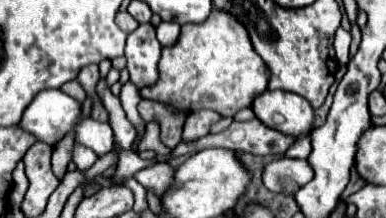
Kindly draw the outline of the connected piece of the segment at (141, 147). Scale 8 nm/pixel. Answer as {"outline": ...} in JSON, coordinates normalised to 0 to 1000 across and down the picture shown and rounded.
{"outline":[[[402,555],[378,569],[376,624],[358,665],[358,693],[396,688],[407,711],[433,716],[443,683],[430,674],[415,642],[415,583]]]}

